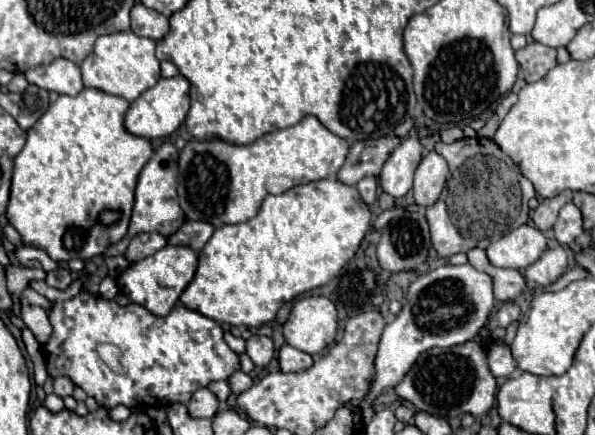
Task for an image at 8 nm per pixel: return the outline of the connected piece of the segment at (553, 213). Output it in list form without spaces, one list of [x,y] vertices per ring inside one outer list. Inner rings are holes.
[[[562,191],[560,195],[552,197],[552,199],[542,199],[540,205],[536,207],[532,219],[536,223],[536,227],[540,231],[548,231],[554,227],[556,223],[556,217],[558,217],[558,211],[568,203],[572,201],[572,191]]]

